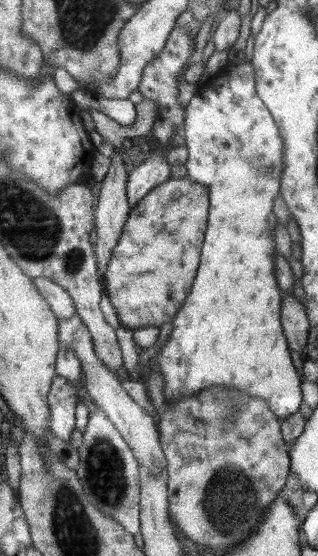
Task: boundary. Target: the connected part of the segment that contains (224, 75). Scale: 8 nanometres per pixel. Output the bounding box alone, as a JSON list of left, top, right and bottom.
[147,60,302,421]

